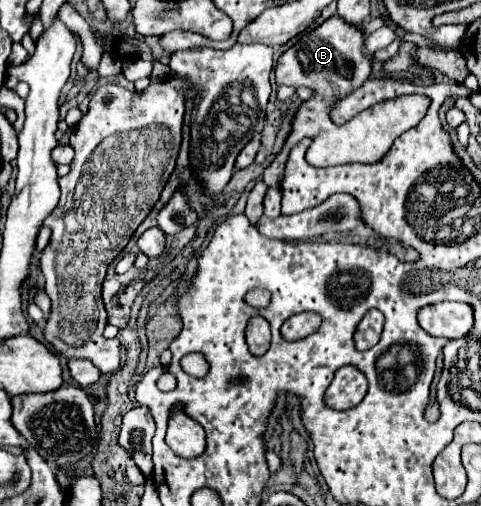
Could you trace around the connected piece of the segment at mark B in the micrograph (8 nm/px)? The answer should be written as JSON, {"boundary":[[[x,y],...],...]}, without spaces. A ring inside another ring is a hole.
{"boundary":[[[332,16],[322,22],[312,34],[300,36],[300,40],[288,48],[276,66],[276,84],[286,86],[308,86],[320,100],[336,100],[350,94],[360,86],[372,70],[372,60],[364,52],[364,32],[358,26],[348,24],[340,16]]]}

